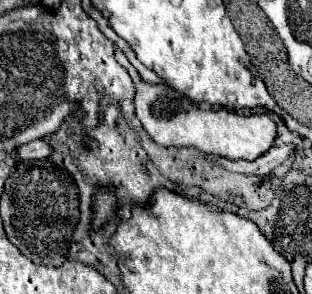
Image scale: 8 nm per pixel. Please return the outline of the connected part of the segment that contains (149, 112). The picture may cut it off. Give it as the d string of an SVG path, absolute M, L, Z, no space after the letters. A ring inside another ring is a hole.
M116 47L114 55L116 55L116 61L122 67L128 69L128 73L134 81L134 87L136 87L136 95L134 95L136 117L140 119L146 133L158 145L164 145L164 147L196 147L202 153L212 153L212 155L226 157L226 159L248 159L248 161L264 155L272 147L272 141L276 137L276 125L266 113L262 113L262 115L242 115L242 113L232 113L232 111L226 111L226 109L218 109L218 111L198 109L198 107L192 105L190 99L186 99L178 91L174 91L166 85L150 85L150 83L142 81L138 71L130 65L126 55L122 53L122 49Z

